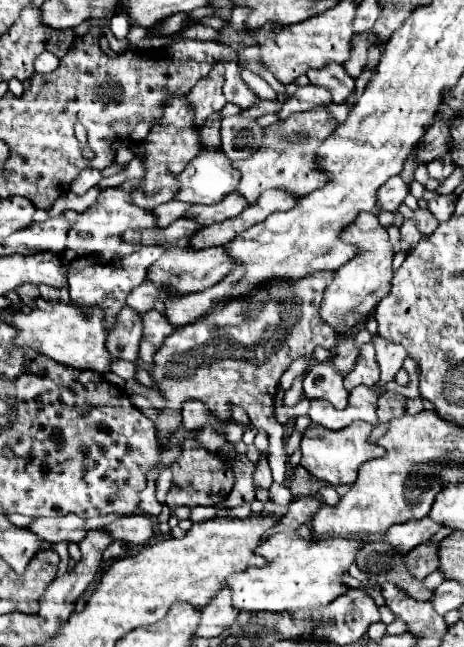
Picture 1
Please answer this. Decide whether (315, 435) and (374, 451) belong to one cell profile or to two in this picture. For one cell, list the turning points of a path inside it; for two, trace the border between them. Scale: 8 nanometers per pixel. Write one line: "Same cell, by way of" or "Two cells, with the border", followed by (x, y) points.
Same cell, by way of (317, 433), (345, 451)

